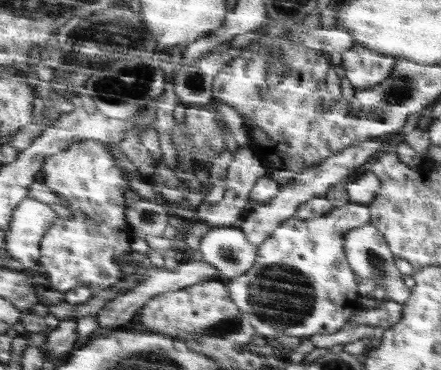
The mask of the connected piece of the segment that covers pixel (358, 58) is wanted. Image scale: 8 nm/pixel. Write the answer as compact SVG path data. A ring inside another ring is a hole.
M357 46L341 56L345 78L355 89L369 89L381 84L391 76L397 64L395 57Z

